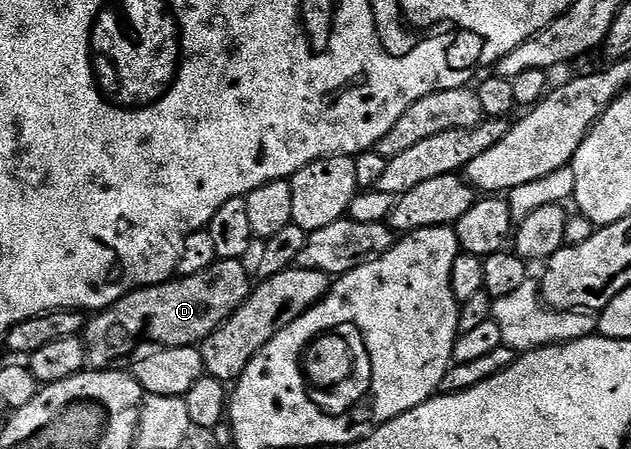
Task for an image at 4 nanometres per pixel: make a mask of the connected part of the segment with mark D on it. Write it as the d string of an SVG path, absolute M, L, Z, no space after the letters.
M217 259L198 274L169 278L151 288L128 292L109 308L99 309L84 325L82 339L87 363L96 370L112 370L120 359L141 347L140 335L148 332L153 345L190 348L203 342L218 325L230 318L250 291L250 273L244 260Z

